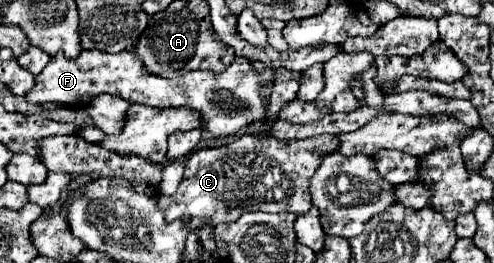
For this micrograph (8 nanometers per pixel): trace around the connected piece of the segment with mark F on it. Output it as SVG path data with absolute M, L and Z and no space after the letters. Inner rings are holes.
M83 49L77 59L67 59L63 53L57 53L51 57L51 63L47 63L41 75L35 77L35 85L25 95L25 99L31 105L57 103L63 107L83 109L85 105L89 105L91 99L95 99L101 93L119 95L131 103L151 105L161 109L165 107L195 109L203 115L203 125L209 129L213 137L235 135L237 131L249 127L251 123L263 123L267 115L261 73L245 57L235 57L235 61L221 73L191 71L181 77L163 79L159 75L149 73L133 51L121 51L111 55L97 49L93 51ZM231 99L235 101L235 105L225 109L223 105L227 105L227 101Z

